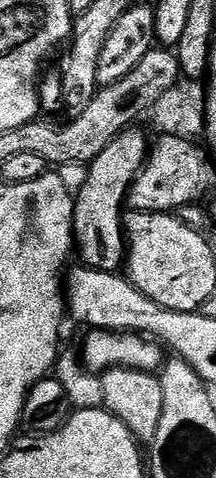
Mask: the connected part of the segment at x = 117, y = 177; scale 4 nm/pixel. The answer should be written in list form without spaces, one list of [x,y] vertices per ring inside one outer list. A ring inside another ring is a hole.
[[[127,128],[88,163],[88,180],[74,194],[74,249],[85,265],[118,272],[126,260],[126,231],[122,224],[124,207],[128,202],[130,185],[140,173],[148,153],[148,137],[139,128]]]

